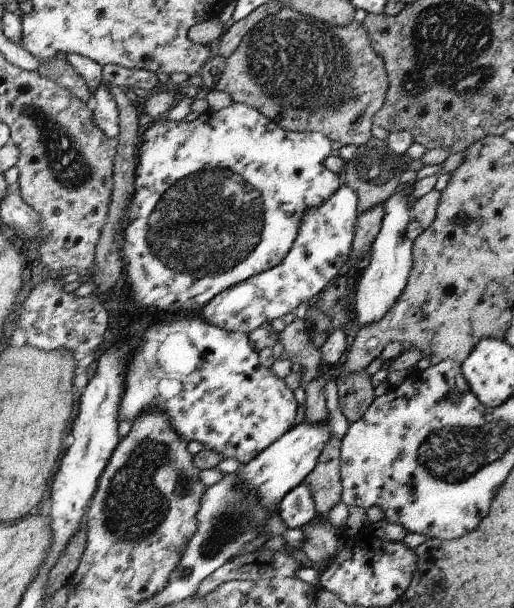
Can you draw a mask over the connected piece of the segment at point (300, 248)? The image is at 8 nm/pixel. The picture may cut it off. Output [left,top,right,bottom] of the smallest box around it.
[201,182,360,335]

